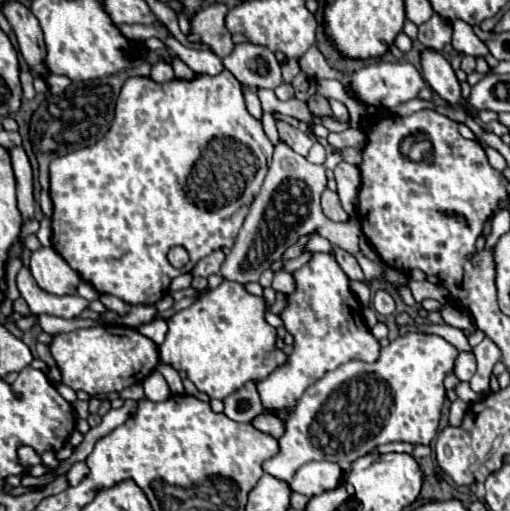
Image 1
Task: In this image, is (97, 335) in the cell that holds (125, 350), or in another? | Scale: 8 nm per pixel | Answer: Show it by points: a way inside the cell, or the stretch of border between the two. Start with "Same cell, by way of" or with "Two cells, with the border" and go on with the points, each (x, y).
Same cell, by way of (112, 339)

